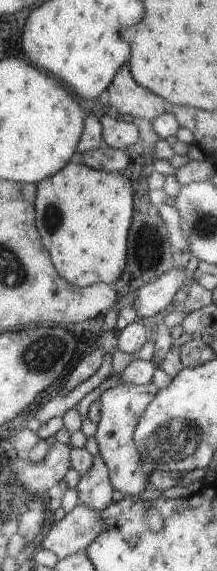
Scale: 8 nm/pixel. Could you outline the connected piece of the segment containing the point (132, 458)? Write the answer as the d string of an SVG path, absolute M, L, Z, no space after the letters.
M153 382L145 385L119 384L107 389L101 399L100 419L94 437L106 463L112 486L124 497L132 499L145 490L151 471L143 465L143 455L136 448L135 431L151 400L160 389Z

